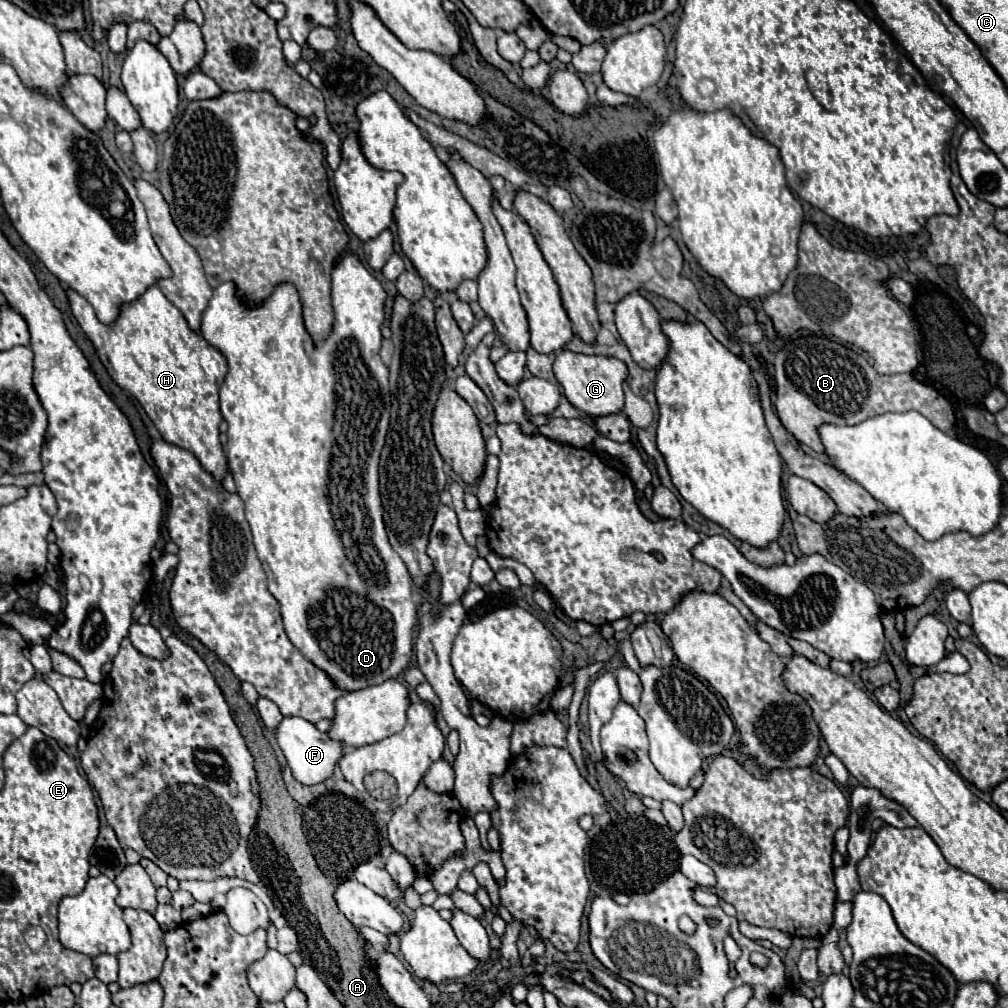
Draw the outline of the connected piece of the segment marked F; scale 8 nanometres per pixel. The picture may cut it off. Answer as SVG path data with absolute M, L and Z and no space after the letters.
M285 717L275 731L275 737L287 759L287 765L289 765L295 781L299 781L301 785L307 785L307 787L313 787L313 785L319 785L319 783L331 779L335 765L343 757L343 743L331 739L327 733L321 733L313 723L301 719L301 717Z

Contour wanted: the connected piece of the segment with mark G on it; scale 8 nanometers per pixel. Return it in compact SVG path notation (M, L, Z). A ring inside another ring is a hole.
M561 351L553 363L553 373L557 381L563 387L565 397L569 403L585 413L587 417L603 417L603 415L615 415L621 413L625 393L623 383L627 381L627 365L615 357L591 357L591 355L579 355L571 351Z

